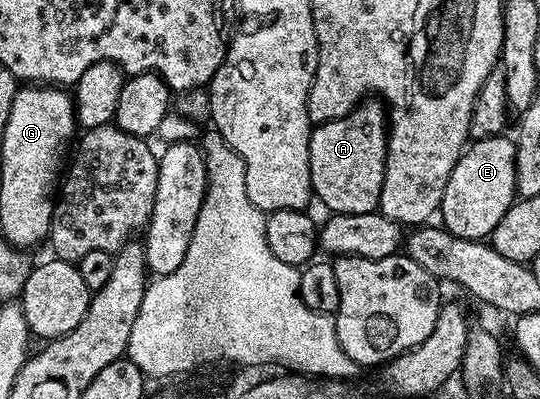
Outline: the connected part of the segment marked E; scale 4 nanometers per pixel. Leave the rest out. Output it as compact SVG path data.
M504 133L490 138L479 138L468 143L467 149L455 164L447 180L439 211L440 225L460 238L485 240L492 235L495 224L503 220L507 208L518 197L515 184L517 143Z

